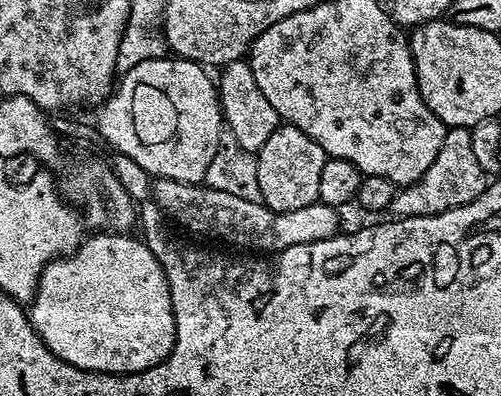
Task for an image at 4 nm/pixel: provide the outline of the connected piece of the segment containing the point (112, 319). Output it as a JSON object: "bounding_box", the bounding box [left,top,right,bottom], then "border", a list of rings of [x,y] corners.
{"bounding_box":[29,232,175,374],"border":[[[95,232],[90,236],[92,238],[87,238],[84,242],[80,241],[73,252],[50,262],[39,278],[39,286],[36,287],[35,296],[29,303],[29,317],[32,326],[39,334],[39,339],[58,358],[82,370],[96,370],[102,374],[136,374],[161,364],[171,355],[171,349],[175,346],[175,313],[171,303],[169,284],[165,280],[165,272],[157,260],[157,256],[153,256],[153,252],[149,252],[149,248],[142,237],[130,238],[132,235],[127,232]]]}

